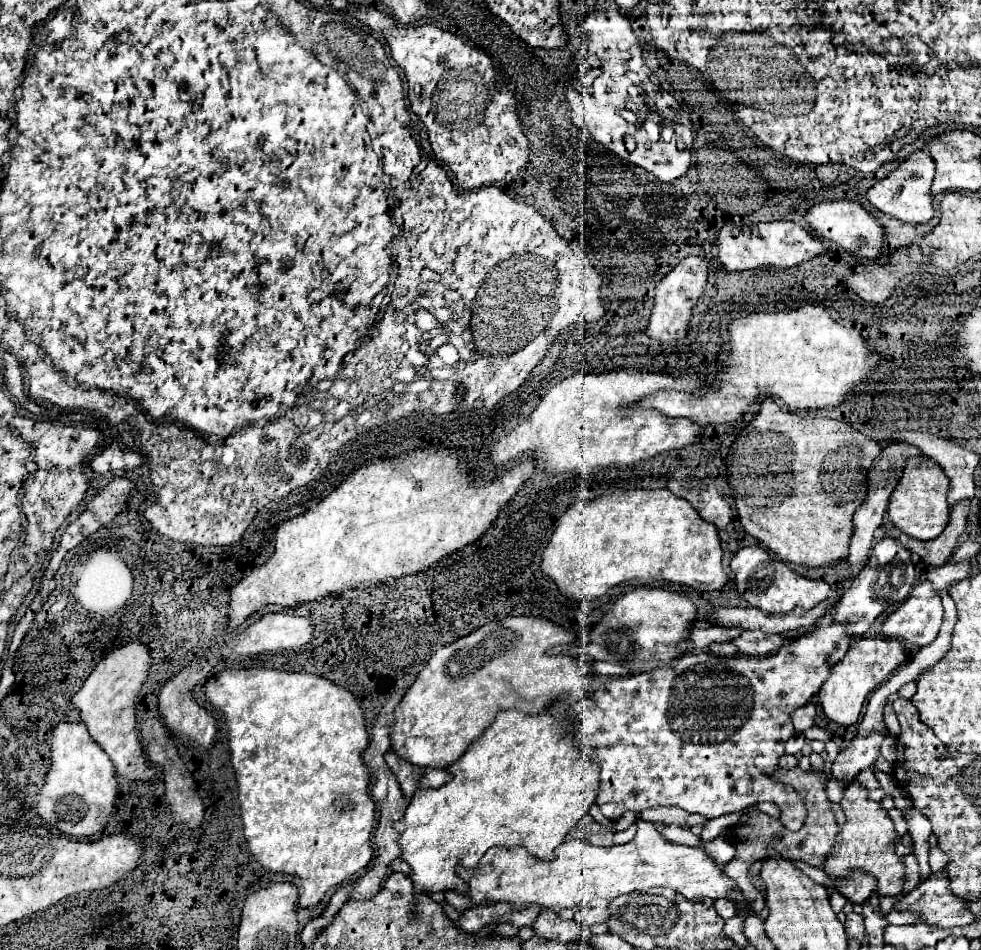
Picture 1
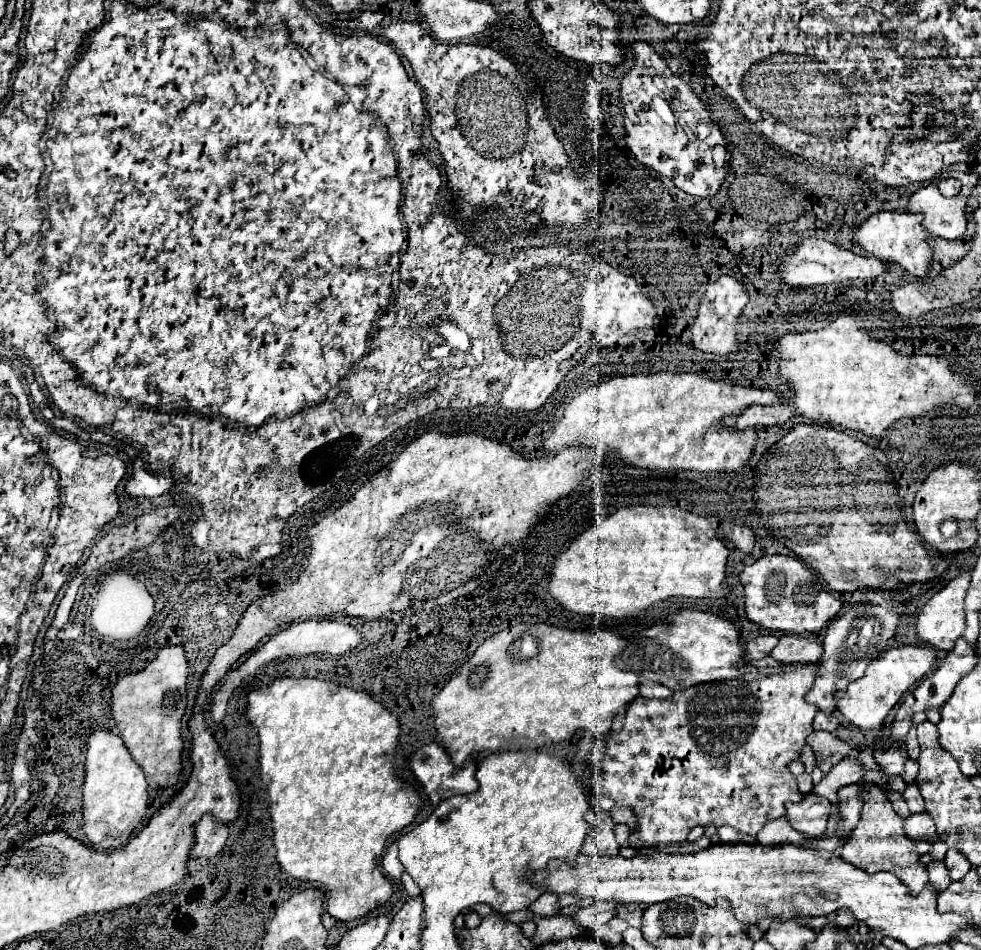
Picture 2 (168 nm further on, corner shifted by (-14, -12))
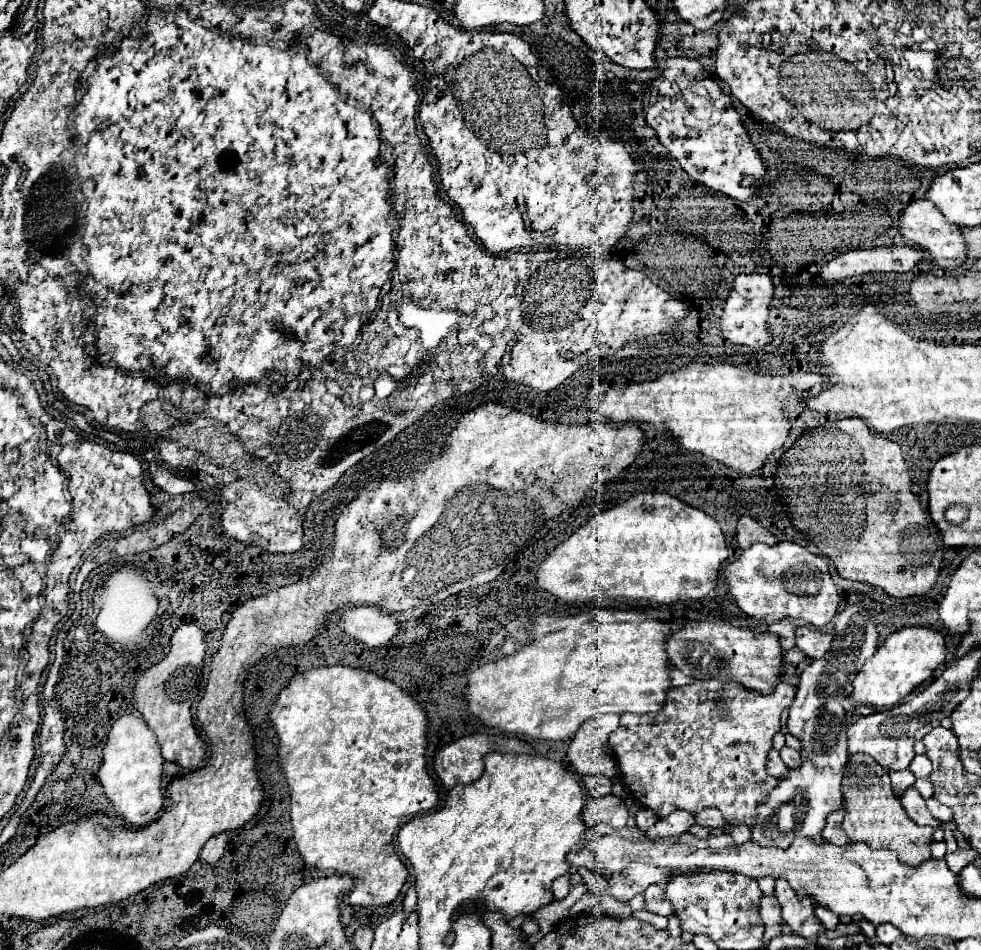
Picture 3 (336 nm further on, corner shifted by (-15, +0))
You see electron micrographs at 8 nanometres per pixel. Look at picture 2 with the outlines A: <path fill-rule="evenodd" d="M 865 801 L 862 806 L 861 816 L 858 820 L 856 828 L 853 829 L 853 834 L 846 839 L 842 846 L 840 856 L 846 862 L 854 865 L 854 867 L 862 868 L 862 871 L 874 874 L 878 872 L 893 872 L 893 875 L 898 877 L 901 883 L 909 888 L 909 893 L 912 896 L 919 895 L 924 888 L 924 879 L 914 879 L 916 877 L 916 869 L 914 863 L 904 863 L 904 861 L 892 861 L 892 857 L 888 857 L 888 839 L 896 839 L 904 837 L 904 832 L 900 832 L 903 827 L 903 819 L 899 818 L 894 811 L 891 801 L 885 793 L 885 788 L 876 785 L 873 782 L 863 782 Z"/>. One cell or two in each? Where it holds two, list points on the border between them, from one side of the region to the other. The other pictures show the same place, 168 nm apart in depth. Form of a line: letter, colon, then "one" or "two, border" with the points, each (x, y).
A: one

